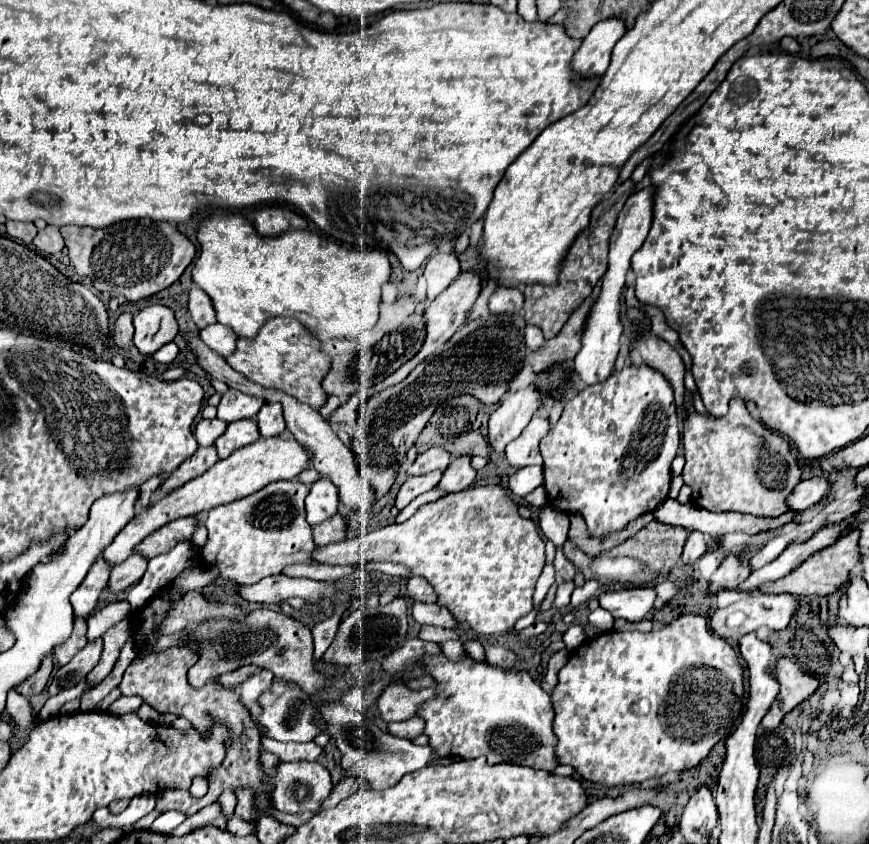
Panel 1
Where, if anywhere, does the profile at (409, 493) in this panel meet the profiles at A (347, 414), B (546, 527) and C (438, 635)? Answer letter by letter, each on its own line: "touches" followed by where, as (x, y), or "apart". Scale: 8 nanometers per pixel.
A: apart
B: apart
C: apart

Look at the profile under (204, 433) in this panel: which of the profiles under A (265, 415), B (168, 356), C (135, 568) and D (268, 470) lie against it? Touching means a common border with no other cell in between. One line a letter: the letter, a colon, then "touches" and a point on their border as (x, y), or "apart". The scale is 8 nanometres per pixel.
A: apart
B: apart
C: apart
D: apart

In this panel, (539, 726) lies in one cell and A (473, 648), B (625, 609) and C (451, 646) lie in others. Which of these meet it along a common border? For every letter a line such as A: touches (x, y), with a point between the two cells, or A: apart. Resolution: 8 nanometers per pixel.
A: touches (475, 659)
B: apart
C: touches (452, 659)

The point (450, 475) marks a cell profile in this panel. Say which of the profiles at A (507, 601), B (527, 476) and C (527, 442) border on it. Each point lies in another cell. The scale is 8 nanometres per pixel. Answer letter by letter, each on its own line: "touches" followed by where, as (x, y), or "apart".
A: touches (461, 489)
B: apart
C: apart

